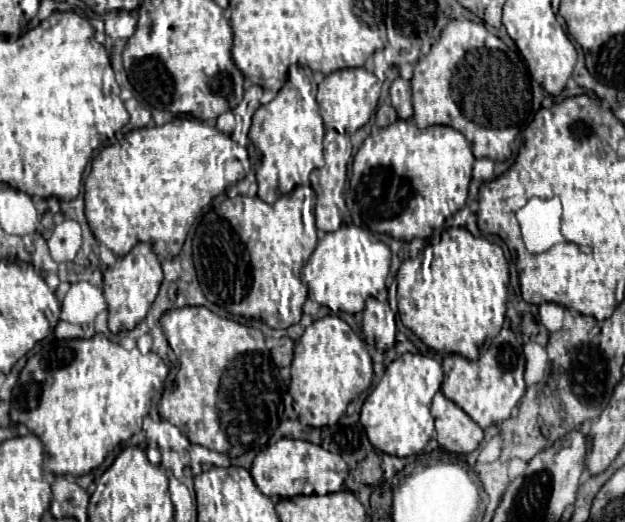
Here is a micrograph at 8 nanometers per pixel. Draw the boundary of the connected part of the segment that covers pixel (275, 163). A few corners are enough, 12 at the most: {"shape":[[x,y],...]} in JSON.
{"shape":[[291,65],[248,136],[274,204],[324,166],[312,70]]}

